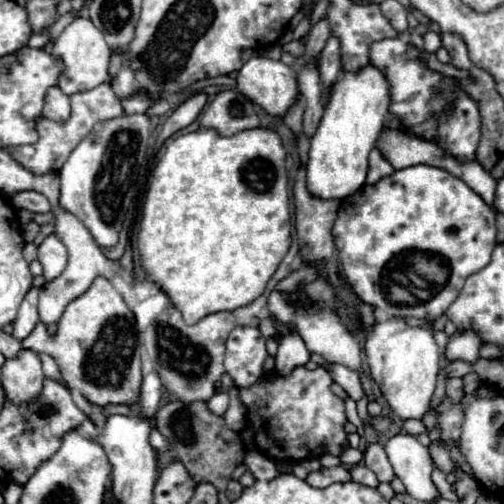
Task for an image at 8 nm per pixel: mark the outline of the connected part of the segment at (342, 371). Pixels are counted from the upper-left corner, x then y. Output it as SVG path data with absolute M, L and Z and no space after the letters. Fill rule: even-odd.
M312 354L312 360L314 360L316 364L320 364L320 366L324 366L324 368L328 368L330 376L334 378L334 382L340 384L340 386L348 392L348 396L350 396L352 400L366 398L366 392L364 392L364 388L362 388L362 378L358 376L358 372L354 372L354 370L342 366L342 364L330 364L330 362L326 362L322 356L318 356L318 354Z

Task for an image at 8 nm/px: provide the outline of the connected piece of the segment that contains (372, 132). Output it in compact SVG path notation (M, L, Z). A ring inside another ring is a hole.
M366 66L358 72L340 74L324 106L324 116L318 124L318 130L310 140L306 186L312 196L322 200L344 200L364 186L368 152L376 146L380 130L388 120L388 104L388 82L378 68Z

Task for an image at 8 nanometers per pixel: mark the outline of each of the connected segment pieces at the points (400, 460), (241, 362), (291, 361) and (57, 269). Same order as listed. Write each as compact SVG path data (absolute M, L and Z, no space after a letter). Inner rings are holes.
M396 434L384 446L394 474L406 486L406 492L424 502L432 502L440 496L436 484L432 482L432 458L428 448L424 448L410 434Z
M238 326L228 334L224 368L234 378L236 386L252 386L266 360L266 338L254 326Z
M290 330L280 336L278 354L276 354L276 372L278 374L286 376L294 368L304 366L308 360L310 360L310 352L308 352L302 336L298 336L298 332Z
M50 234L38 248L38 260L44 266L44 278L54 280L66 268L64 244L54 234Z

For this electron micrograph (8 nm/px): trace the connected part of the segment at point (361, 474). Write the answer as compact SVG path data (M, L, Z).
M364 464L352 466L352 468L350 468L350 474L352 474L352 480L358 482L358 484L362 484L362 486L370 486L370 488L376 488L376 486L378 486L376 474L374 474L370 468L366 468Z

